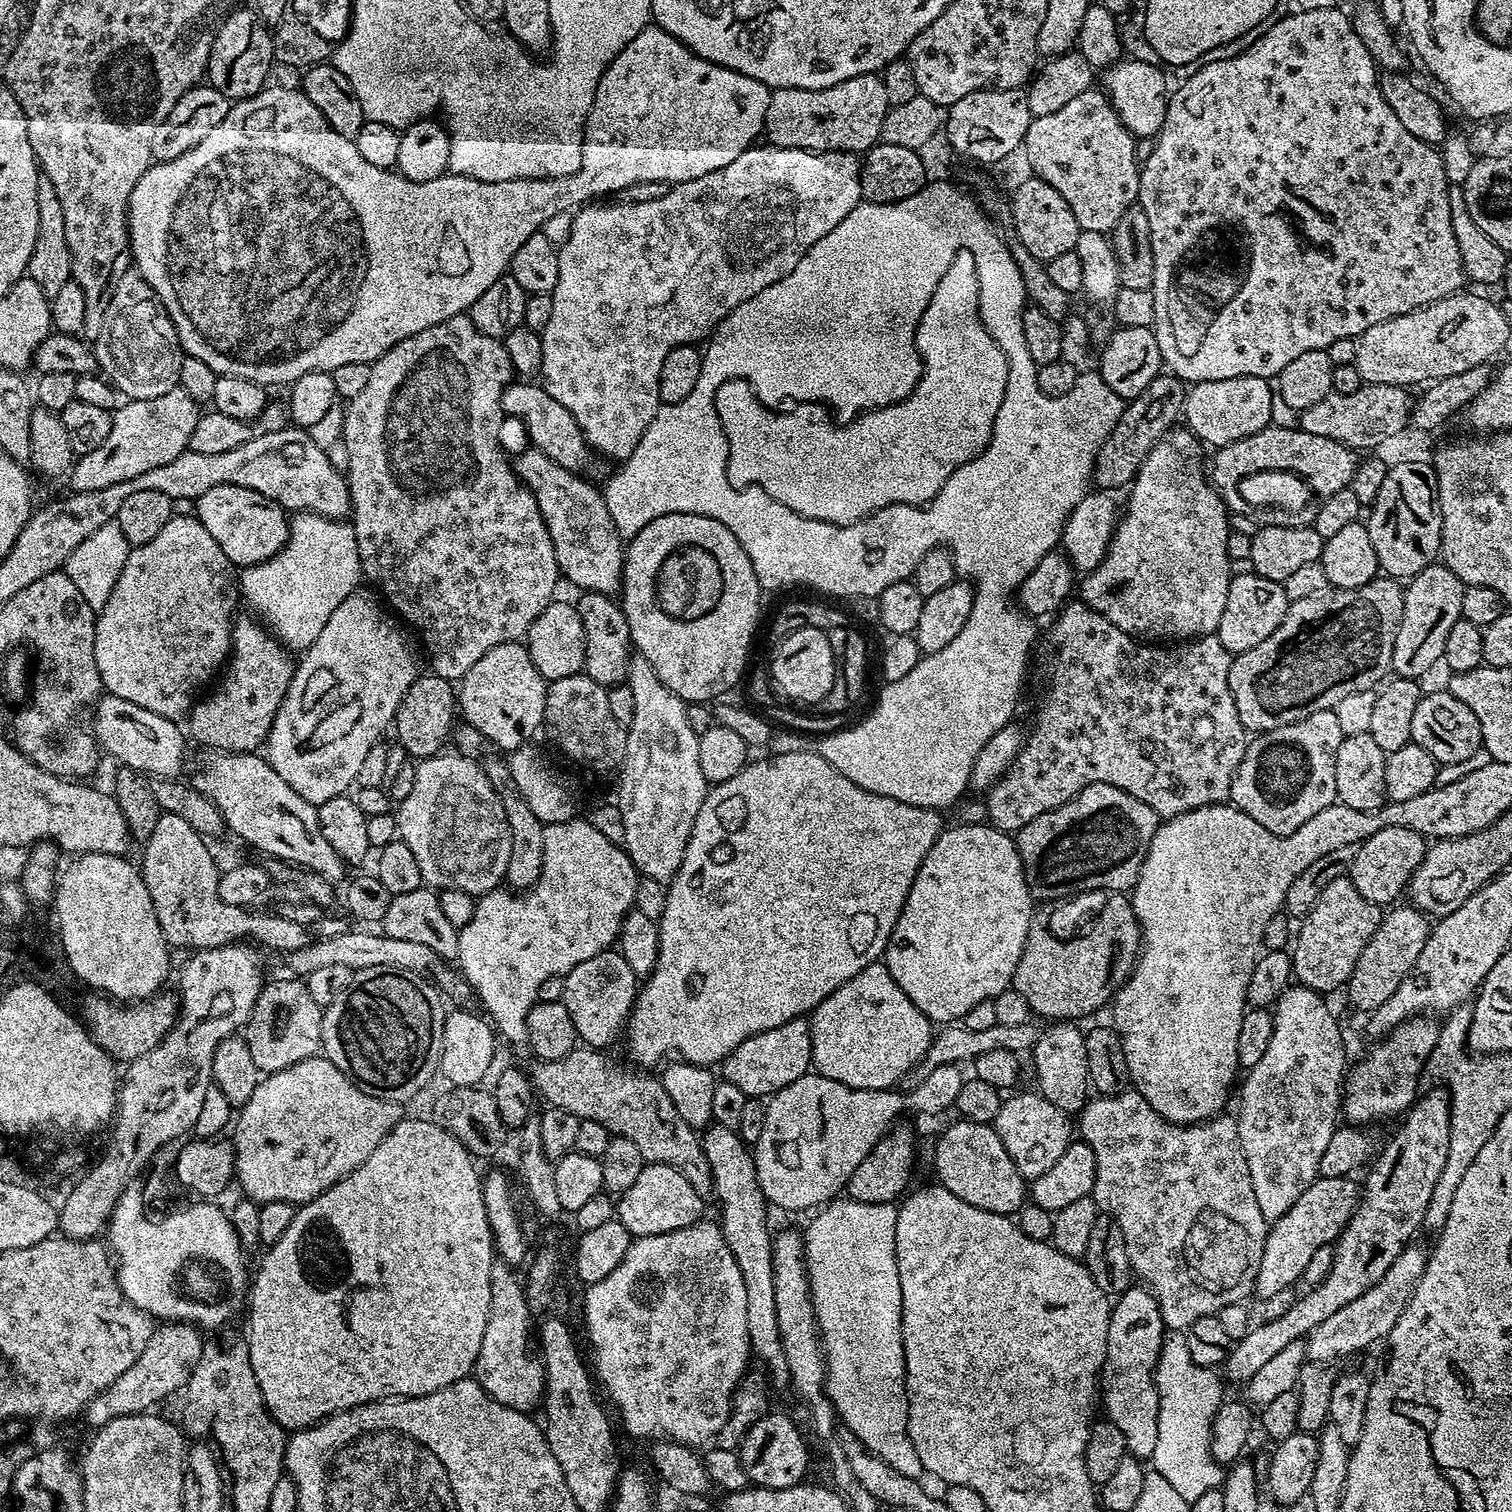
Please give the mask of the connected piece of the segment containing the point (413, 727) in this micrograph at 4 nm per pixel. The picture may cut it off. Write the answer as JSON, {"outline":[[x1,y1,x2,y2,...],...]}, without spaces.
{"outline":[[421,674,410,686,410,690,406,690,406,694,398,706,394,721,394,732,396,728,397,736,395,739,405,749,409,757,435,756,445,747,443,744,447,740,449,743,454,732,452,719,457,719,457,716,458,692,453,681,440,680,438,682,435,675]]}

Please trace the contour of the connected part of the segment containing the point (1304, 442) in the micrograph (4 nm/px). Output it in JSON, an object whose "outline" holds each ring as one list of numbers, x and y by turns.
{"outline":[[1269,426,1258,430,1258,434,1250,434,1250,438,1238,438,1238,442,1217,447,1215,452,1216,457,1210,460,1210,480,1217,489,1235,489,1244,476,1259,471,1286,471,1310,482,1311,491,1320,498,1349,487,1358,463,1357,453,1348,445,1334,438,1322,438,1319,434,1306,434,1298,426]]}

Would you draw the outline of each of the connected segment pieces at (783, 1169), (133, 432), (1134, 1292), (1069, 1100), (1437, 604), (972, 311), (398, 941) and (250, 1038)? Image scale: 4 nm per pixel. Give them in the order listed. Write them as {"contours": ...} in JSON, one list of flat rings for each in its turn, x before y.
{"contours":[[[809,1074,775,1092,765,1103,766,1122,762,1122,762,1135,754,1146,765,1201,788,1212,804,1212,839,1197,858,1162,897,1119,898,1104,888,1100,888,1091,858,1090]],[[179,386,166,390,166,394,158,394,158,398,121,403,112,413,110,435,106,442,73,463,70,469,71,491,106,490,106,486,138,478,138,474,146,474,146,470,154,470,154,466,174,462,178,454,188,451,190,434,194,434,194,426,198,426,201,414,201,405]],[[1130,1286,1127,1288,1121,1296,1115,1297,1114,1303,1111,1305,1108,1314,1108,1337,1106,1338,1106,1358,1104,1359,1104,1364,1100,1368,1100,1378,1098,1381,1098,1396,1102,1401,1102,1408,1104,1404,1103,1414,1106,1420,1116,1426,1118,1430,1122,1432,1122,1438,1125,1439,1125,1446,1127,1448,1127,1455,1135,1456,1137,1460,1141,1462,1151,1461,1152,1455,1154,1454,1154,1445,1158,1442,1158,1392,1156,1390,1156,1362,1160,1357,1160,1350,1164,1345,1164,1337,1166,1335,1166,1329,1164,1323,1162,1322,1162,1314,1158,1310,1158,1304,1154,1297,1152,1297,1151,1292,1148,1291,1147,1287]],[[1057,1020,1044,1027,1048,1028,1039,1029,1034,1046,1030,1050,1032,1064,1036,1067,1036,1080,1040,1083,1039,1091,1050,1102,1054,1102,1058,1110,1069,1114,1079,1113,1090,1099,1084,1032,1076,1029,1075,1023,1066,1020]],[[1443,562,1426,566,1417,576,1411,577,1404,588,1404,609,1400,625,1394,638,1391,671,1396,676,1421,678,1435,664,1444,659,1446,637,1454,627,1454,622,1461,620,1462,594,1465,584]],[[959,251,952,257,952,264,946,270,946,274,940,279,940,285,934,289,930,302,924,311,922,319,922,330,916,333,916,348,920,351,922,361,922,371,920,381,916,388,899,404,888,404,885,408,877,408,873,411,863,413,854,420,837,423,828,417,829,409,820,402,800,402,789,412,771,412,773,409,767,404,763,404,754,394,754,390,746,381,733,378,722,382,714,394,714,406,718,418,724,427,726,442,728,443,728,482,734,488,746,489,755,485,757,489,764,491,770,498,782,502,790,510,794,510,800,516,805,516,811,520,824,520,827,524,836,524,839,528,857,524,859,520,865,520,873,512,880,508,885,508,891,504,915,504,923,506,929,504,938,494,950,478,954,470,958,470,961,464,970,462,975,456,982,452,990,442,992,431,994,430,994,418,998,418,998,410,1002,406,1002,394,1006,394,1006,378,1008,377,1008,367,1006,366,1006,354,994,342,994,338,988,336,988,331,980,323,980,307,978,306,978,276,974,266,974,256,966,251]],[[349,930,342,934,334,934,334,938,321,936,313,939,306,946,298,950,287,953,289,973,297,977,306,978,314,974,314,970,319,970,325,966,346,966,352,973,358,970,366,970,370,966,386,966,387,968,403,968,406,972,419,972,429,974,436,967,440,966,440,980,438,979,438,988,449,1001,457,1000,457,1005,464,1006,469,999,473,999,474,993,468,979,459,972,451,963,442,963,439,956,430,946,421,946,419,942,402,942,402,938,390,938,389,936,376,932,355,932]],[[300,978,272,980,261,987,258,998,242,1029,244,1041,250,1046,254,1066,262,1074,281,1072,321,1051,324,1009,310,998,307,983]]]}

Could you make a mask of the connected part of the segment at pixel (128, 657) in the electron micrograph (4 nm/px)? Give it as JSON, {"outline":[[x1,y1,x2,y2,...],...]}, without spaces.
{"outline":[[173,515,172,520,166,522,166,526,162,526,161,532,156,537,150,538,150,542,137,544,129,551,126,566,122,566,122,574,118,574,118,582,114,582,114,590,110,590,110,598,106,598,106,606,98,610,94,634,94,662,98,662,98,674,103,691,110,696,126,698,126,702,134,702,134,706,142,706,142,710,154,710,154,714,165,716,167,720,179,721,187,717,192,711,192,705,201,695,200,687,208,683,211,685,214,677,225,667,229,659,234,623,232,611,236,608,236,600,238,604,238,592,234,587,234,568,229,564,226,554,222,554,218,542,210,538,206,526,202,526,202,522,196,519,195,515]]}

